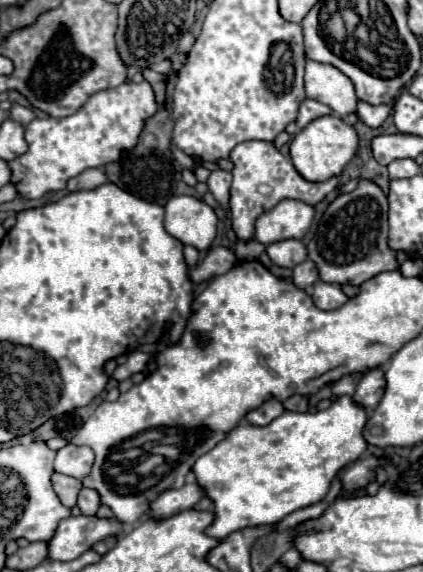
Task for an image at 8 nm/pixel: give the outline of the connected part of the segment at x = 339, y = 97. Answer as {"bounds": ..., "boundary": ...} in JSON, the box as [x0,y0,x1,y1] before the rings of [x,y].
{"bounds":[305,60,357,116],"boundary":[[[307,60],[305,66],[307,98],[327,104],[335,114],[347,116],[357,110],[357,94],[353,82],[335,66]]]}

